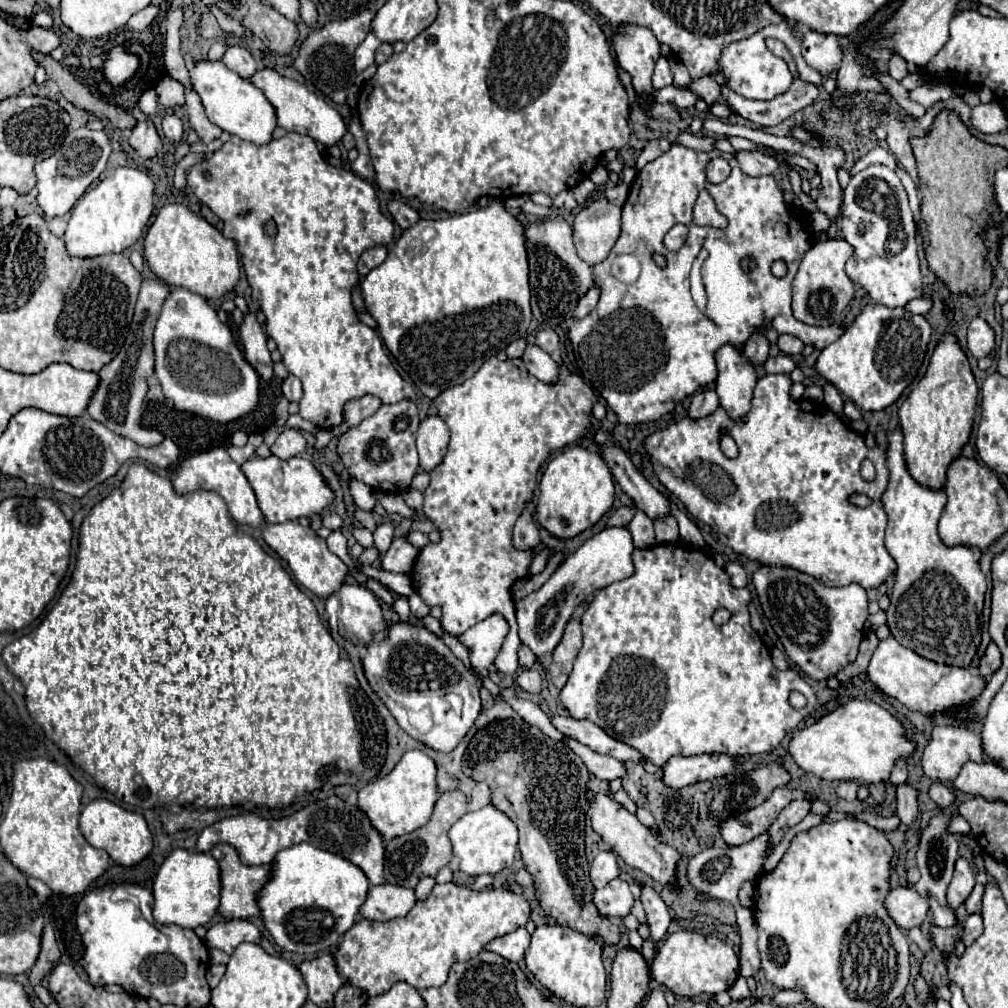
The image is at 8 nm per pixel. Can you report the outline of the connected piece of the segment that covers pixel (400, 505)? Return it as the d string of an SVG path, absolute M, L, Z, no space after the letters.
M383 491L377 492L377 500L387 513L399 513L403 517L409 517L411 515L411 509L405 505L405 501L401 499L401 495L394 493L383 493Z

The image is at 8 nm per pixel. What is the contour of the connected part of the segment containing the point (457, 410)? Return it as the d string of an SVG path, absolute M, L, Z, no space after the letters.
M491 357L483 363L483 369L475 373L475 377L467 379L463 385L443 391L435 399L439 417L451 429L451 443L443 463L429 473L431 483L423 493L423 513L439 529L441 541L429 543L419 551L411 571L411 583L427 605L439 605L443 609L441 625L449 635L461 637L469 627L495 613L505 617L509 633L495 659L495 667L501 675L513 675L519 669L517 651L521 647L521 641L517 637L515 601L511 597L511 587L515 585L515 581L529 575L529 567L533 563L535 553L533 549L519 551L513 545L515 521L519 519L523 505L531 499L535 491L537 471L541 463L549 457L549 453L575 443L589 431L591 407L597 401L593 389L581 377L571 375L561 365L561 361L559 369L561 383L551 387L531 377L521 359L499 361L497 357Z

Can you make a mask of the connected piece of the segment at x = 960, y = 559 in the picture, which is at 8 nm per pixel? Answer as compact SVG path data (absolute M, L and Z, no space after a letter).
M895 429L889 433L889 449L887 449L887 467L891 471L889 487L883 495L883 507L889 515L887 531L885 531L885 547L889 555L897 563L895 571L895 585L891 591L891 605L887 609L887 625L893 637L915 651L917 655L939 663L939 665L953 665L953 667L969 667L977 649L981 645L981 621L983 621L983 601L987 591L985 575L975 561L971 549L967 547L947 547L937 535L937 521L945 509L945 493L943 491L929 491L913 481L913 477L905 469L903 461L903 437L901 431Z

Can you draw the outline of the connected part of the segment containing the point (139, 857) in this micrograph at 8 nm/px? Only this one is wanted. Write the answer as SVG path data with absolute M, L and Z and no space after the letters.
M95 799L83 809L81 819L79 819L79 829L83 837L89 841L89 845L93 845L95 849L107 851L109 857L123 867L137 865L149 855L153 847L153 839L151 839L151 833L143 815L125 811L107 799Z

